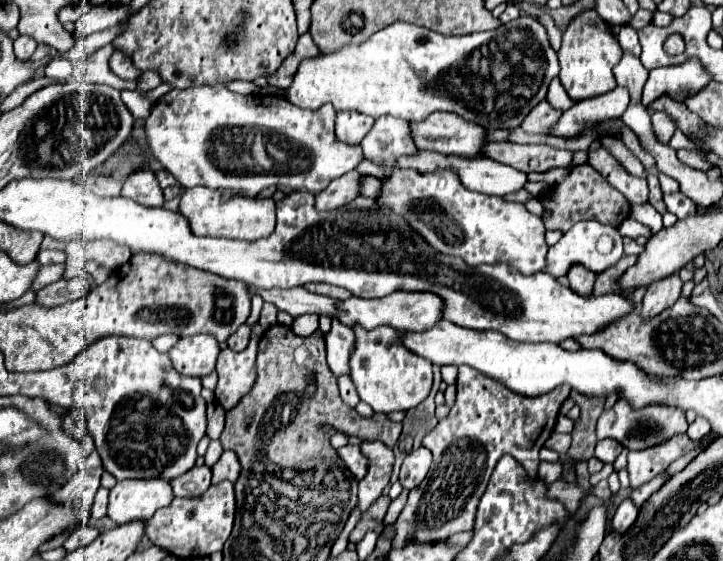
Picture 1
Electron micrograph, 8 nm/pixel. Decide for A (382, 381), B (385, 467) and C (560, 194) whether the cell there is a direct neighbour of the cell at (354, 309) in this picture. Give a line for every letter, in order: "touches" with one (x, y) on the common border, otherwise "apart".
A: touches (379, 326)
B: apart
C: apart

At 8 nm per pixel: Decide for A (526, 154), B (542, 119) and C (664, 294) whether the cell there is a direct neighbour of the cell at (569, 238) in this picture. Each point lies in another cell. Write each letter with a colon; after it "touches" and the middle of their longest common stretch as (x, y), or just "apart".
A: apart
B: apart
C: apart

